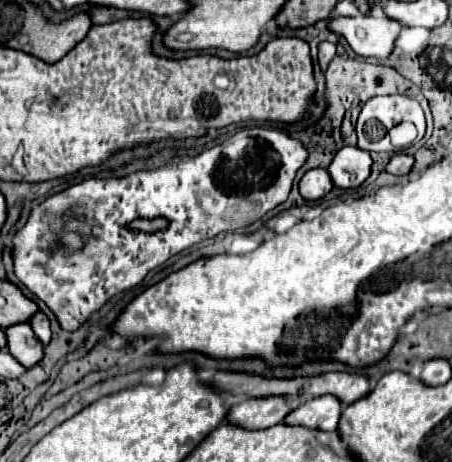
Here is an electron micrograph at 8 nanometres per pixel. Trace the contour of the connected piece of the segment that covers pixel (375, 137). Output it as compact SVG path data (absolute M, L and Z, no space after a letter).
M381 95L373 97L365 103L359 121L357 121L357 137L359 149L363 151L395 151L389 141L389 129L399 125L401 121L415 123L419 131L419 139L425 133L425 115L419 101L407 95Z

